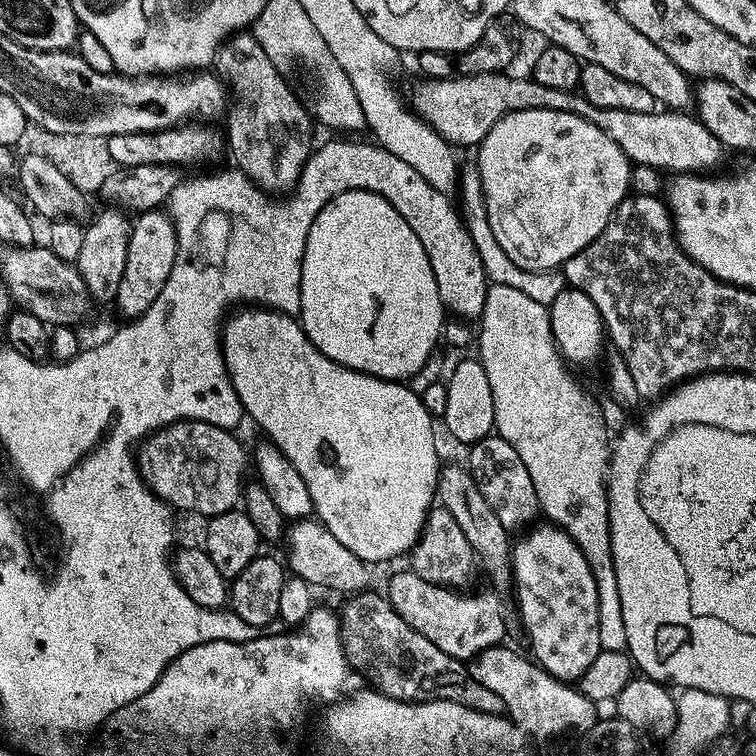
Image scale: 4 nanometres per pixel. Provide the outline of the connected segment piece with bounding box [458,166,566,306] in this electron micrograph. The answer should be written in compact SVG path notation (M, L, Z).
M465 167L461 171L458 181L459 196L458 204L462 209L464 225L469 232L470 238L473 239L474 246L477 247L478 254L481 256L487 279L498 286L510 286L511 289L526 294L532 301L551 306L558 298L558 294L566 291L563 271L553 270L549 273L527 272L522 270L522 266L518 266L510 259L510 254L506 254L506 250L502 250L502 246L498 246L498 238L494 238L494 226L490 226L490 214L486 206L486 194L484 193L484 183L482 182L479 167Z

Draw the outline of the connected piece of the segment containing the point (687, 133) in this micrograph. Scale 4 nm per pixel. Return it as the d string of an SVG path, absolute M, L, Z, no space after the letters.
M494 73L474 76L455 76L451 80L424 80L410 98L413 111L420 119L426 121L445 141L453 147L478 148L483 144L490 130L501 120L512 112L525 112L526 110L548 109L551 112L574 114L582 117L584 121L598 126L603 133L611 138L615 144L623 150L623 153L635 165L660 170L674 170L676 174L706 174L715 171L726 155L726 149L712 134L706 130L701 121L689 113L680 110L662 110L650 114L635 114L633 111L606 110L594 106L589 99L580 92L562 90L550 90L542 86L535 79L514 78L512 74Z

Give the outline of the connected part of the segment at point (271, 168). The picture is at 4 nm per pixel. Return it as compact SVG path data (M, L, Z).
M243 32L229 37L217 49L214 70L228 85L234 101L226 118L226 142L236 162L235 167L269 194L291 193L314 151L314 120L309 109L304 108L281 69L262 49L253 33Z

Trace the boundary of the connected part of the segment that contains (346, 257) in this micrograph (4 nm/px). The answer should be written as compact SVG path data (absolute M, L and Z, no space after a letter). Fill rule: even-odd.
M347 192L341 196L335 196L322 210L322 214L318 214L318 218L310 230L310 238L304 255L302 310L299 319L302 321L304 332L310 338L312 345L322 354L326 354L326 358L338 362L343 368L364 372L368 376L377 376L380 380L408 382L411 376L418 375L427 366L432 351L439 344L442 344L442 337L445 335L446 309L439 293L438 280L430 264L430 259L427 258L425 247L411 230L409 222L402 218L402 214L390 202L386 202L386 198L373 192Z

